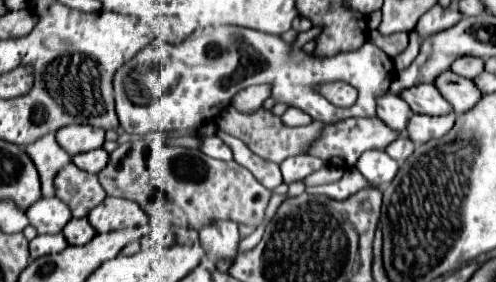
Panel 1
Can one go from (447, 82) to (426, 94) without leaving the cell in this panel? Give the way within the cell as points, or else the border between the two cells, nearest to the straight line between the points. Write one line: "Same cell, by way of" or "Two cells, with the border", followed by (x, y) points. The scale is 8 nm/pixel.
Two cells, with the border (434, 83), (434, 85), (438, 87), (438, 91), (442, 93), (443, 98), (446, 98), (447, 102), (450, 102), (450, 105), (454, 108), (455, 114)

